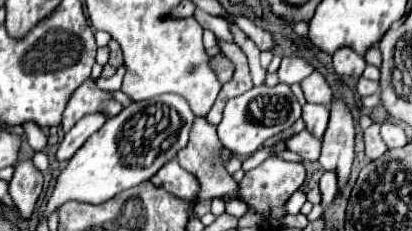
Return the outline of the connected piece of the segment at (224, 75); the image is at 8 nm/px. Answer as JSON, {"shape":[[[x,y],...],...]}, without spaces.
{"shape":[[[217,53],[217,55],[211,57],[211,69],[215,71],[215,75],[219,77],[221,83],[227,83],[233,77],[235,65],[229,61],[229,57],[225,57],[223,53]]]}

